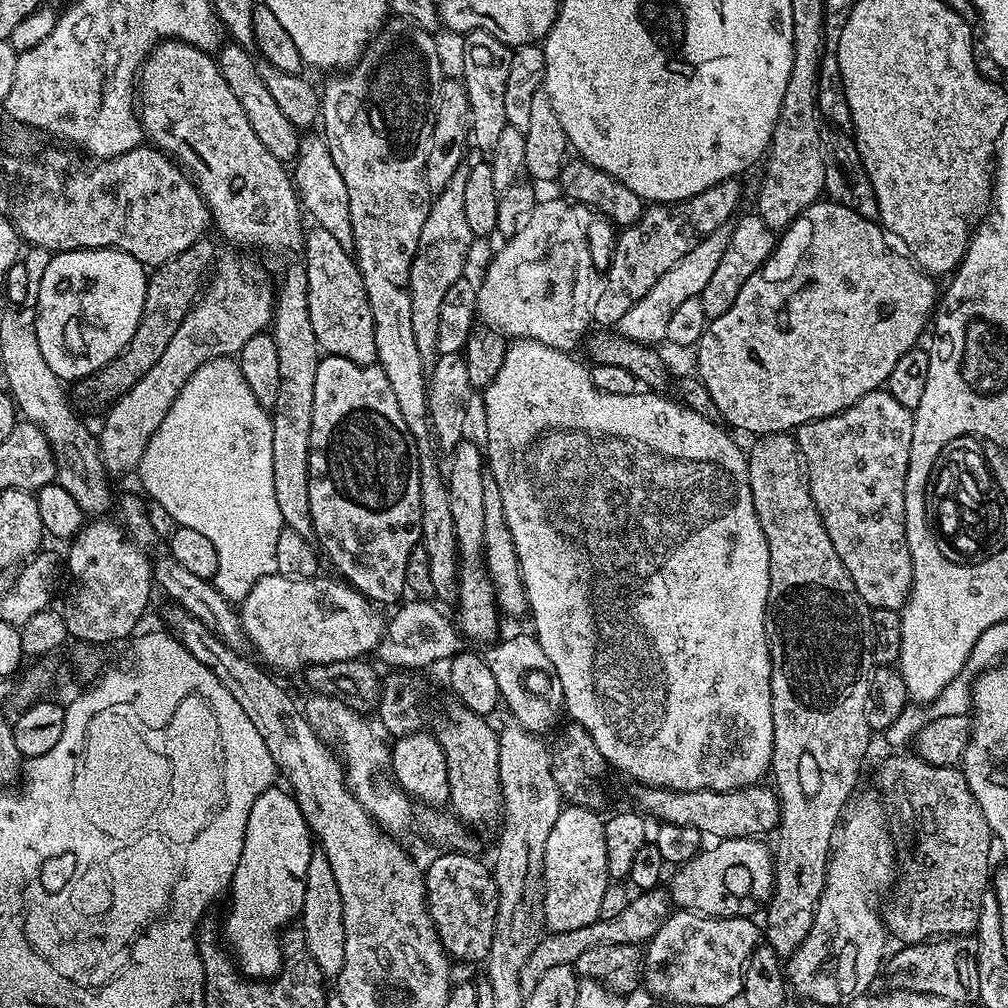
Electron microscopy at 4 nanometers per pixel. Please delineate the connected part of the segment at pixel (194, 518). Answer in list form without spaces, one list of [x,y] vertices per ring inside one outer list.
[[[219,356],[216,360],[207,360],[194,374],[190,374],[179,392],[176,393],[174,402],[168,410],[166,416],[162,418],[162,424],[154,430],[146,450],[142,454],[138,465],[140,472],[140,484],[152,495],[151,499],[166,509],[166,514],[170,514],[173,525],[190,530],[198,530],[202,538],[210,541],[210,546],[214,546],[214,554],[218,554],[218,570],[214,577],[216,588],[229,602],[239,602],[250,594],[250,590],[262,578],[277,575],[276,555],[278,554],[278,534],[284,527],[284,519],[278,510],[278,502],[274,499],[274,434],[272,433],[272,417],[269,409],[263,408],[254,398],[254,390],[246,383],[246,378],[242,378],[242,370],[235,359]]]

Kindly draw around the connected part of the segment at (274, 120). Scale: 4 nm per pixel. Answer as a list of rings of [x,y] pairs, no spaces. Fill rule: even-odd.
[[[228,42],[219,49],[218,63],[222,78],[226,78],[226,86],[230,86],[234,98],[242,102],[242,110],[246,110],[246,118],[250,118],[250,126],[254,134],[258,134],[262,146],[266,146],[266,150],[270,150],[274,158],[285,162],[295,161],[296,155],[300,153],[301,133],[290,122],[290,118],[282,114],[282,109],[278,107],[278,102],[274,102],[270,90],[266,90],[266,82],[262,82],[258,74],[253,53],[245,52],[243,48]]]

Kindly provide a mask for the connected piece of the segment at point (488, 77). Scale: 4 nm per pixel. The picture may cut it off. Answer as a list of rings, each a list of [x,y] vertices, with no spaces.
[[[474,30],[463,37],[464,40],[464,76],[462,83],[466,90],[466,98],[470,102],[468,130],[470,140],[490,154],[494,146],[498,146],[498,138],[502,130],[506,130],[506,81],[510,79],[513,49],[503,44],[494,34],[486,30]]]

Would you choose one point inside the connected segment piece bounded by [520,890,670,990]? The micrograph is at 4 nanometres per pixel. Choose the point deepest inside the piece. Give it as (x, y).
(646, 912)

